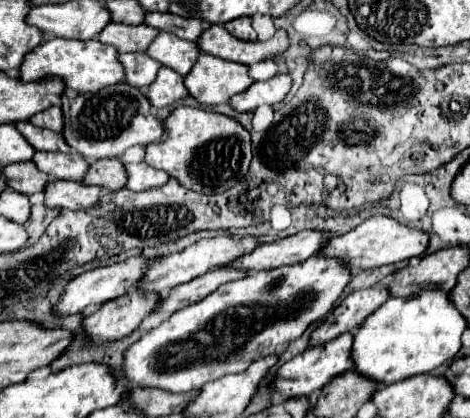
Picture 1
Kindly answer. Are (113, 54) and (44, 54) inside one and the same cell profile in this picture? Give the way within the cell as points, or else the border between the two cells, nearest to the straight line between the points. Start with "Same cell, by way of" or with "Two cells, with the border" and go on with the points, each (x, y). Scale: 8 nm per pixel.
Same cell, by way of (92, 63), (52, 62), (48, 50)

